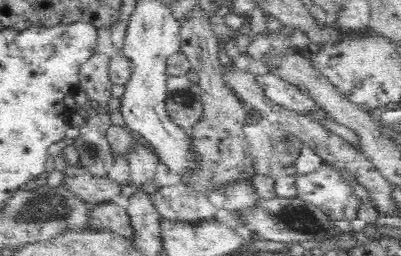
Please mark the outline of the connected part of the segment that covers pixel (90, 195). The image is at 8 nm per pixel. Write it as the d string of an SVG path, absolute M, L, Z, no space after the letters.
M79 165L69 166L63 175L61 186L91 205L110 202L115 196L121 194L121 186L112 182L107 176L92 176Z

